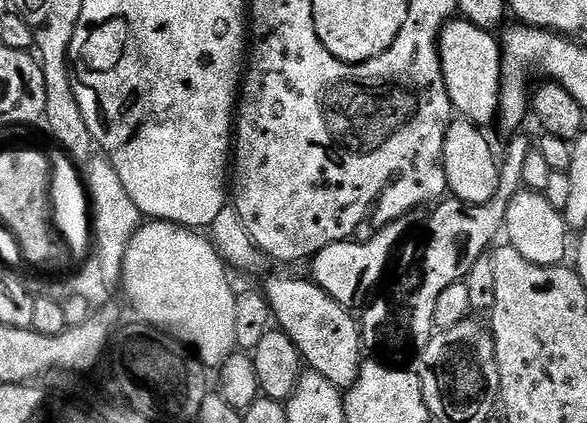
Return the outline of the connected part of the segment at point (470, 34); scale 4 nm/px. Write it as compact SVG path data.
M455 18L442 30L438 53L444 70L444 82L448 86L448 98L455 113L479 126L493 125L502 93L502 49L495 33L463 18Z

